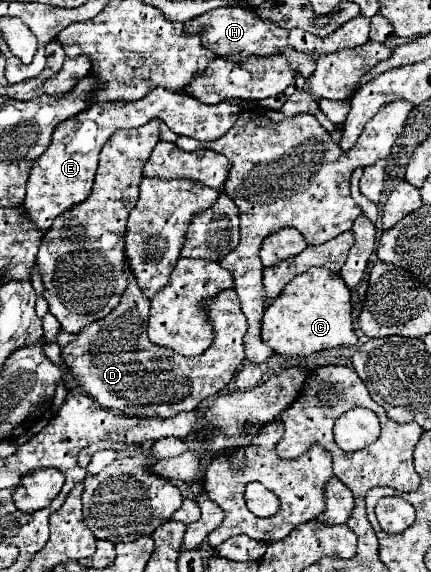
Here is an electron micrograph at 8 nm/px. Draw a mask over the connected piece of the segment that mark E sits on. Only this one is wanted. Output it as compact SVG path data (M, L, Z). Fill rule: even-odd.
M157 87L155 91L151 91L149 95L145 95L143 99L139 101L113 101L113 103L93 103L89 105L87 109L83 109L81 113L77 113L75 117L67 119L65 123L57 125L55 133L53 133L53 141L51 145L47 147L47 151L37 159L37 163L33 165L31 169L31 175L29 175L29 181L27 181L26 195L25 195L25 209L29 211L29 215L33 217L33 221L37 223L37 227L41 231L47 231L53 223L53 219L63 213L65 209L81 203L83 199L89 197L91 193L91 187L93 187L93 177L95 177L95 171L97 171L97 161L99 161L99 151L101 147L105 145L105 141L113 135L113 131L117 129L131 129L131 127L141 127L145 125L149 119L157 117L161 119L171 131L175 131L177 135L187 135L187 137L195 137L195 139L201 139L201 141L213 141L221 135L225 135L237 121L239 113L245 111L245 107L241 105L233 105L233 103L217 103L217 105L205 105L201 103L199 99L191 97L191 95L185 95L185 93L171 93L163 87Z

